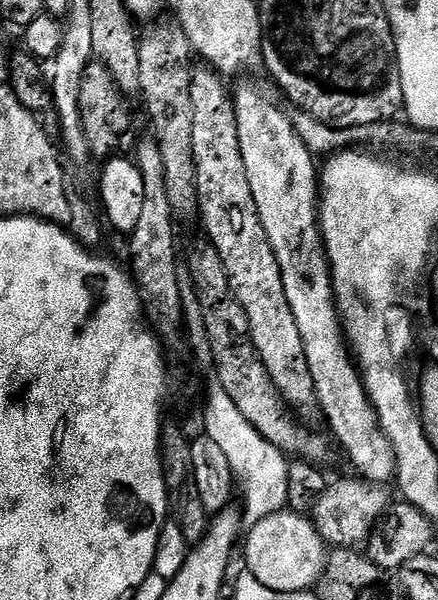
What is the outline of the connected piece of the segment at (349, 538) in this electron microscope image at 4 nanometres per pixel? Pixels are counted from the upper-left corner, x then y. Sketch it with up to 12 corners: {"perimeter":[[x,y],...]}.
{"perimeter":[[330,480],[311,520],[329,547],[361,547],[391,504],[384,484]]}

